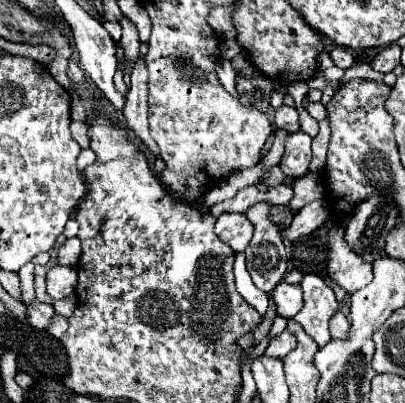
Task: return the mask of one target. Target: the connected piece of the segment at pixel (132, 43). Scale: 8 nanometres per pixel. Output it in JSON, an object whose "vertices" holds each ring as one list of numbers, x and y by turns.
{"vertices":[[121,17,119,19,121,27,123,27,123,35,121,35,121,45,125,49,125,57,131,59,131,63,135,63,139,59,139,37,137,37,137,27,127,19]]}

